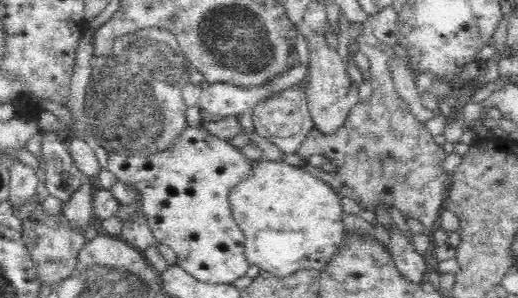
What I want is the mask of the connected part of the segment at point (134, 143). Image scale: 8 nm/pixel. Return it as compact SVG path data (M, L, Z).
M146 27L118 35L110 52L97 55L85 95L85 127L94 134L95 141L107 152L131 155L160 155L176 145L187 127L186 103L183 89L190 82L189 64L182 55L176 37L167 27Z

